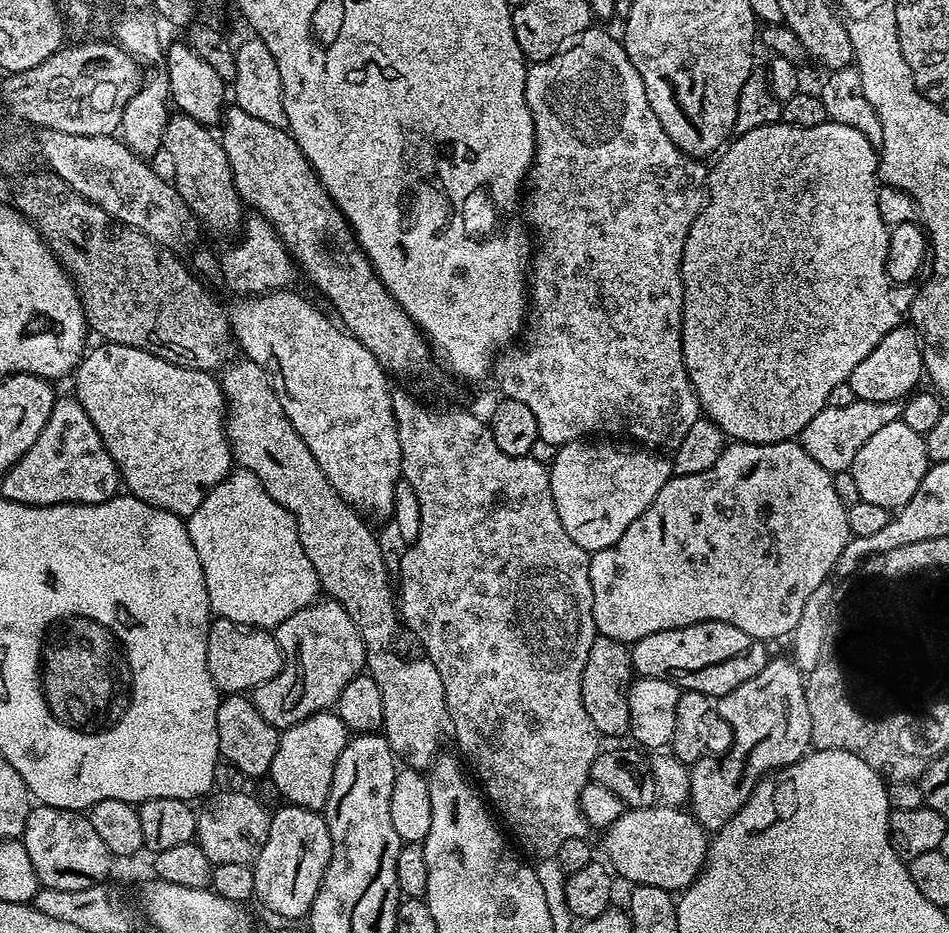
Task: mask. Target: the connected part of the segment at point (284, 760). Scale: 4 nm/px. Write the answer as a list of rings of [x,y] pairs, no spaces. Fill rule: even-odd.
[[[332,710],[315,712],[310,718],[283,729],[270,773],[270,781],[284,799],[281,801],[293,808],[309,808],[311,812],[320,812],[328,800],[338,758],[349,739],[347,726]]]

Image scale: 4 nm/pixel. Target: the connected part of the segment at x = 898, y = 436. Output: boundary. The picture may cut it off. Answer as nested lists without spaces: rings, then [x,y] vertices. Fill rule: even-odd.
[[[898,419],[890,422],[890,426],[882,426],[882,430],[873,434],[867,440],[866,446],[862,446],[858,454],[854,454],[850,471],[854,476],[855,485],[858,486],[860,499],[874,502],[874,506],[899,510],[912,501],[912,495],[918,490],[929,467],[924,437],[910,430],[910,426]]]

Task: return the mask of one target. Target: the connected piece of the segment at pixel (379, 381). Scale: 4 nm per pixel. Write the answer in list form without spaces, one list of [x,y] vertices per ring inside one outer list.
[[[272,290],[267,294],[248,294],[243,298],[236,298],[232,308],[230,304],[230,323],[239,351],[241,348],[247,359],[253,360],[258,366],[262,366],[262,370],[268,372],[268,377],[272,379],[272,387],[276,389],[276,397],[286,414],[286,418],[290,418],[294,430],[298,430],[302,442],[306,442],[306,446],[310,446],[310,454],[314,454],[318,466],[322,466],[322,470],[326,474],[326,478],[330,478],[334,490],[338,490],[340,497],[361,513],[377,512],[378,515],[384,516],[384,518],[391,517],[392,507],[394,506],[394,490],[396,489],[396,483],[402,478],[402,473],[400,471],[398,430],[396,429],[396,419],[392,409],[393,389],[388,388],[390,376],[384,365],[379,364],[374,358],[374,354],[370,354],[370,350],[366,350],[366,346],[362,346],[362,342],[358,342],[351,332],[345,330],[339,323],[333,322],[331,324],[310,301],[295,296],[292,290]]]

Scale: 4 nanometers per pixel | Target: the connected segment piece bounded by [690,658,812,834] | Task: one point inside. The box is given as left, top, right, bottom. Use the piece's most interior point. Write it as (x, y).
(770, 722)

